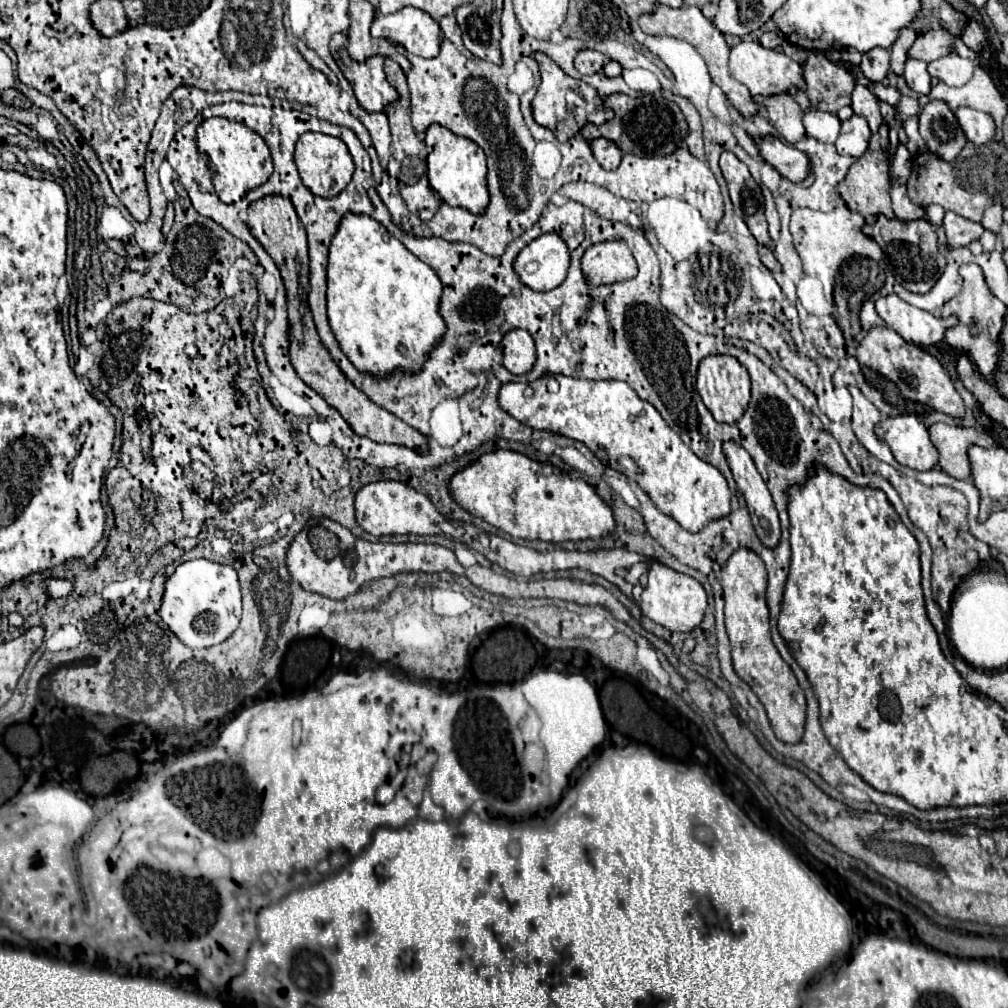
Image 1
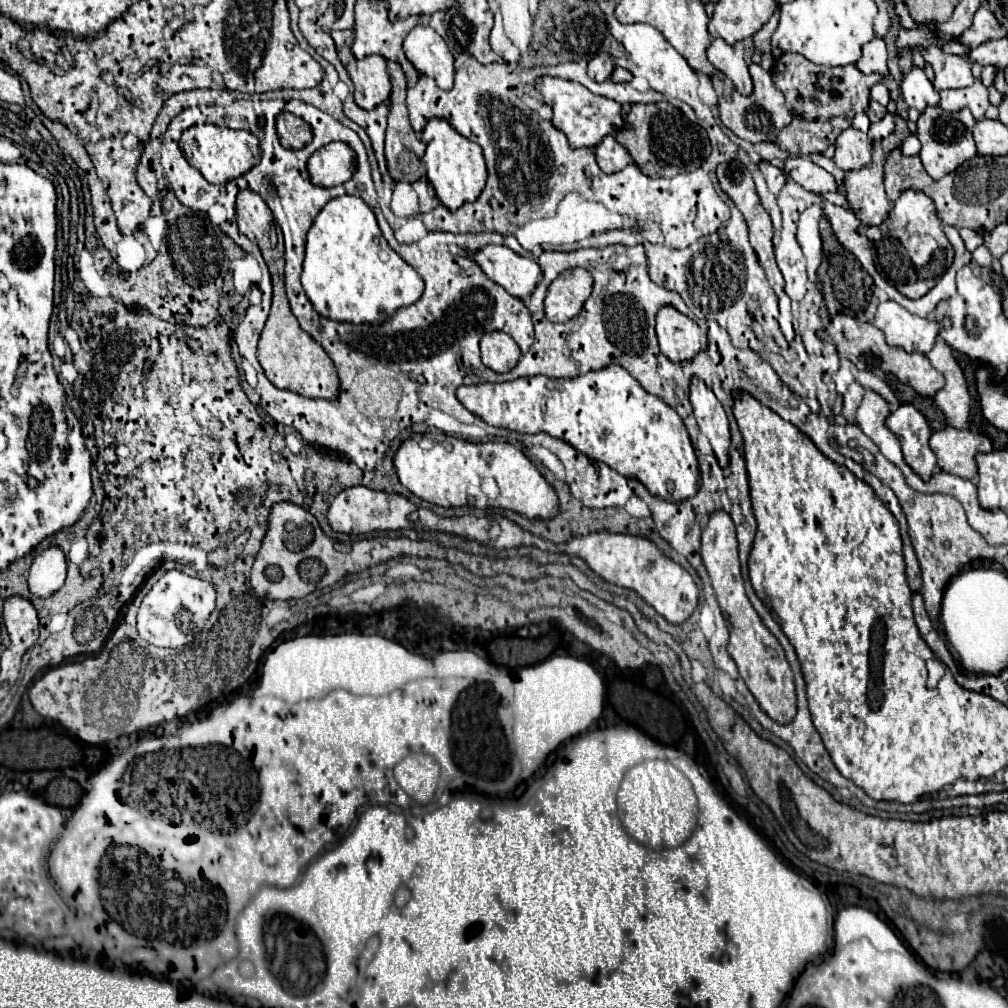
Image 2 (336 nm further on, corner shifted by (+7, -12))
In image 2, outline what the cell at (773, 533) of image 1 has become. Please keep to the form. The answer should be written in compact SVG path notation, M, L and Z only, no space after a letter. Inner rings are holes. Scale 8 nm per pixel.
M693 380L691 404L693 404L695 420L701 428L701 434L705 434L709 438L715 458L719 460L719 466L727 468L731 434L729 434L729 420L727 420L727 414L725 414L721 402L701 380Z

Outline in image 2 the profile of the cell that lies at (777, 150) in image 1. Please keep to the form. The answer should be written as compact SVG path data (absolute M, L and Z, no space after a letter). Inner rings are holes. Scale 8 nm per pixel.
M791 156L785 160L785 174L801 184L805 190L815 192L815 194L825 194L825 192L835 192L837 184L829 172L825 172L821 166L813 164L807 158L801 156Z

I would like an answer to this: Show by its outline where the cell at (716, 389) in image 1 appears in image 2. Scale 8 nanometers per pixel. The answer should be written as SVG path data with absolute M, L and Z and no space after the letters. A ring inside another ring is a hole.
M661 308L657 314L657 338L661 352L675 364L687 364L709 346L707 334L675 308Z

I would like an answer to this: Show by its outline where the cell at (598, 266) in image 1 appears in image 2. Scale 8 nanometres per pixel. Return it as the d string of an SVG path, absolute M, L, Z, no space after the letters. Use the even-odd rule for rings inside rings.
M571 268L557 276L545 298L545 314L551 322L567 322L575 318L585 300L591 296L593 276L585 268Z

